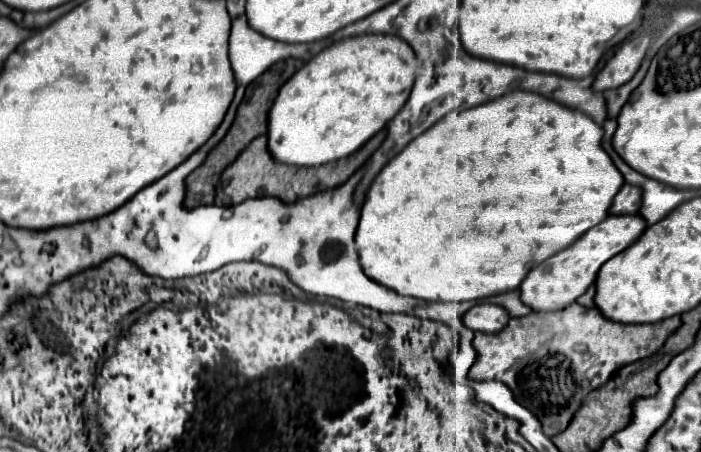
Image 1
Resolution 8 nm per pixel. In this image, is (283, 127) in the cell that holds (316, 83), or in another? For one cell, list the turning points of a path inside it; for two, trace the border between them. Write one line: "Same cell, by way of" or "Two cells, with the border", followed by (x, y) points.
Same cell, by way of (301, 107)

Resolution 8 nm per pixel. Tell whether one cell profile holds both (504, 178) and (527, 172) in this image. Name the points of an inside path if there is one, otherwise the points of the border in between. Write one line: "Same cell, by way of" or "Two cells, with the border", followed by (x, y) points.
Same cell, by way of (517, 177)

